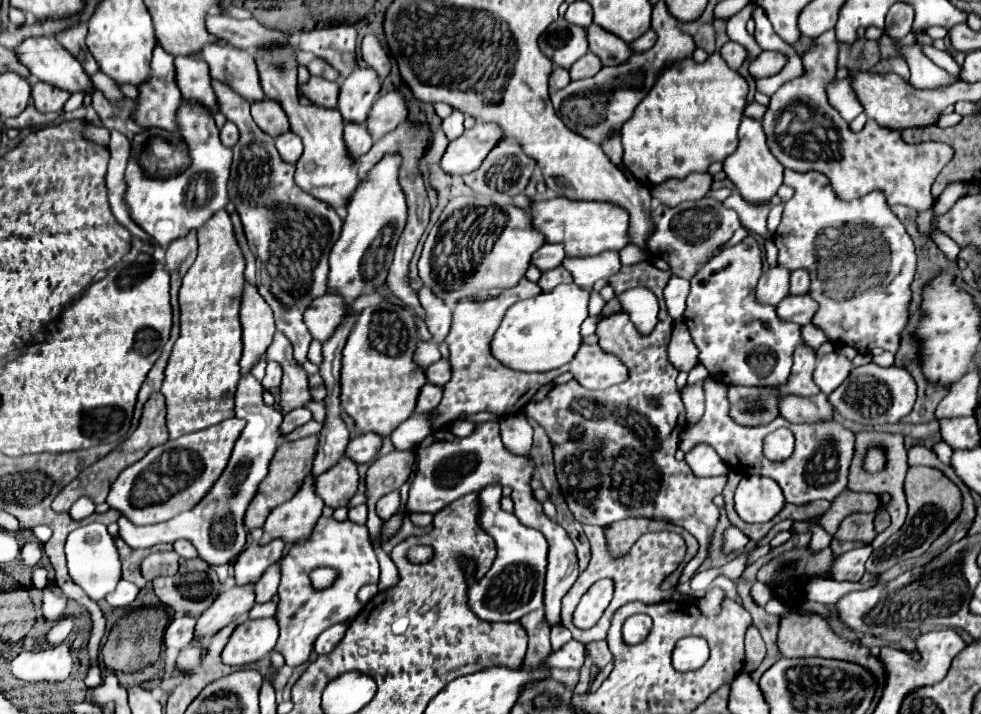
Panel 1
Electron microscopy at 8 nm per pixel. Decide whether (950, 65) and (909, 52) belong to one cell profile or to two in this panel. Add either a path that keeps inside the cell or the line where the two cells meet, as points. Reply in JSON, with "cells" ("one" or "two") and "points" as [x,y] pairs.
{"cells":"two","points":[[921,44],[922,52],[927,57],[930,57],[940,68],[955,74],[958,80]]}

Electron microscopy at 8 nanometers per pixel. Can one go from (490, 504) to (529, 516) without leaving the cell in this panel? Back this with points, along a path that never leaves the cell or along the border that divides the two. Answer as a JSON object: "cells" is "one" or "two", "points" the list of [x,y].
{"cells":"two","points":[[514,513],[524,526],[535,528],[547,537],[549,550],[544,595]]}

